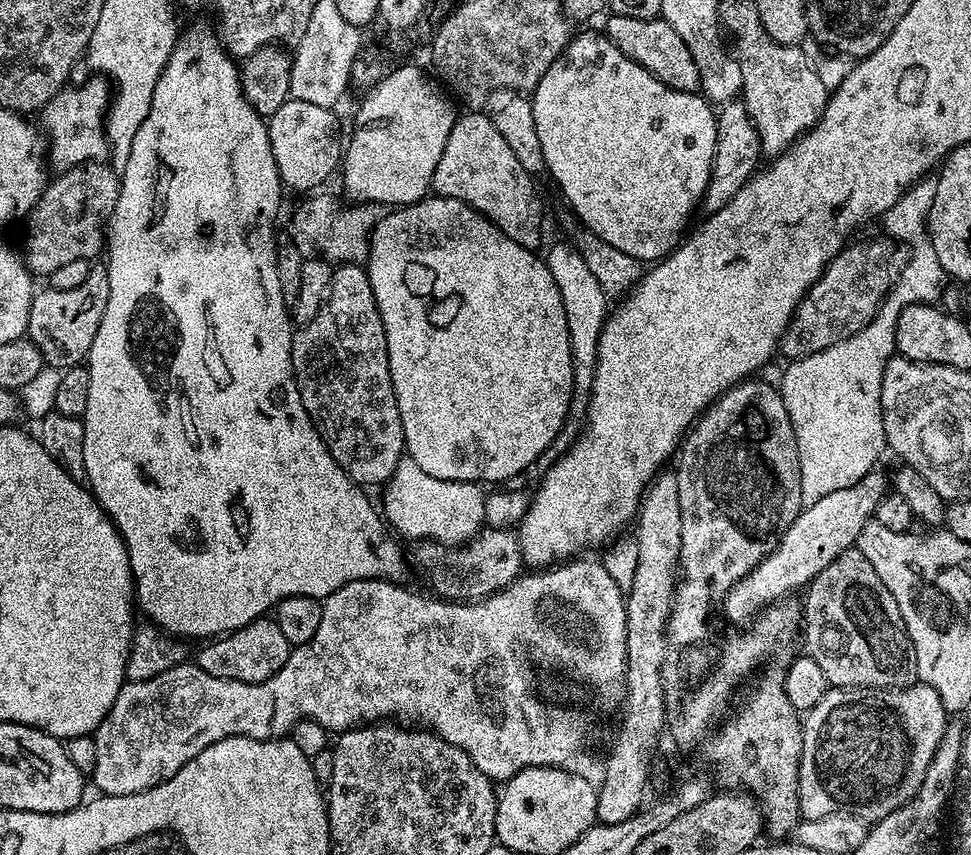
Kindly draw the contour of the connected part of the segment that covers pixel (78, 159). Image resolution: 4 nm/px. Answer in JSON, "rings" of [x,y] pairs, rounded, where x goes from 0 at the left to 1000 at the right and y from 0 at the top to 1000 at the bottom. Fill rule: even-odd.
{"rings":[[[92,88],[92,94],[88,98],[82,98],[79,103],[67,101],[63,103],[61,110],[51,115],[47,124],[41,127],[39,132],[39,145],[43,151],[48,167],[51,172],[48,174],[47,182],[58,199],[69,199],[78,196],[82,192],[93,192],[103,189],[112,181],[111,157],[109,153],[109,137],[113,125],[113,98],[106,88]]]}

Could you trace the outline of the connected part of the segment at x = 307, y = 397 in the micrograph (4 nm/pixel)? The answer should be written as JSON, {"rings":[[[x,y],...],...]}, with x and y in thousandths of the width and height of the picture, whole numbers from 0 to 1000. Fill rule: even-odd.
{"rings":[[[367,309],[343,312],[337,351],[319,378],[304,385],[301,395],[301,437],[309,457],[311,475],[315,475],[315,484],[321,490],[321,497],[327,503],[344,540],[348,540],[348,545],[352,545],[355,554],[367,566],[399,566],[410,540],[418,532],[414,484],[410,484],[410,470],[402,447],[393,372],[385,353],[385,339],[381,339],[381,325],[372,310],[371,313]]]}

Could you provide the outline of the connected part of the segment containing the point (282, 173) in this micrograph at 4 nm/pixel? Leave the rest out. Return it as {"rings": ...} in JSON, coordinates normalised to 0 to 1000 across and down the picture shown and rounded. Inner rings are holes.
{"rings":[[[298,115],[277,137],[279,173],[282,175],[289,214],[296,221],[299,219],[313,225],[309,227],[324,223],[345,198],[349,198],[354,168],[352,159],[350,164],[350,150],[344,135],[343,127]]]}

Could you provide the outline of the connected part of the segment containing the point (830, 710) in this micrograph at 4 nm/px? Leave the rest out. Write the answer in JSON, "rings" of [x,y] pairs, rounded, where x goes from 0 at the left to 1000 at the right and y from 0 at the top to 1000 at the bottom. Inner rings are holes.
{"rings":[[[940,798],[935,801],[934,805],[859,805],[854,804],[853,809],[847,816],[847,821],[842,821],[842,826],[838,826],[826,842],[826,850],[828,853],[828,867],[826,868],[826,887],[824,888],[824,909],[822,910],[822,929],[824,930],[824,952],[827,958],[833,959],[834,957],[851,957],[851,952],[859,952],[860,950],[866,949],[870,943],[877,943],[873,940],[882,940],[885,936],[899,936],[900,939],[906,940],[911,936],[915,943],[923,942],[926,943],[931,939],[932,936],[941,933],[941,929],[945,929],[945,919],[950,919],[950,910],[954,910],[954,899],[958,897],[958,891],[962,887],[962,877],[966,873],[966,868],[970,863],[972,853],[977,846],[978,837],[977,834],[972,832],[970,826],[970,816],[966,813],[962,806],[960,806],[956,800],[951,798]]]}

